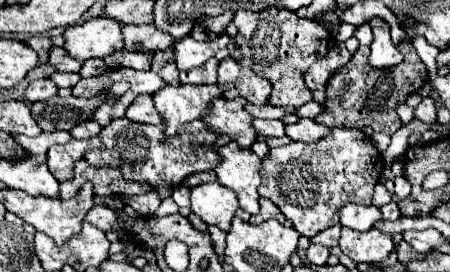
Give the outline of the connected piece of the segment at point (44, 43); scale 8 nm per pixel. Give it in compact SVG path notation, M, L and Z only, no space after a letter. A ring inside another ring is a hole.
M35 35L35 37L29 37L25 43L27 43L31 49L35 49L35 51L37 51L37 55L39 55L39 61L41 61L41 63L47 63L49 49L53 47L53 45L51 45L51 41L49 41L47 37L43 37L43 35Z

